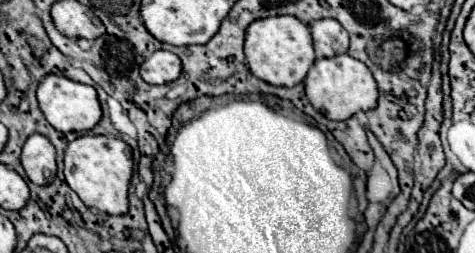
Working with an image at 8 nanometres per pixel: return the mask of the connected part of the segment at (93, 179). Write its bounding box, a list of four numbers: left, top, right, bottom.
[64,136,132,214]

